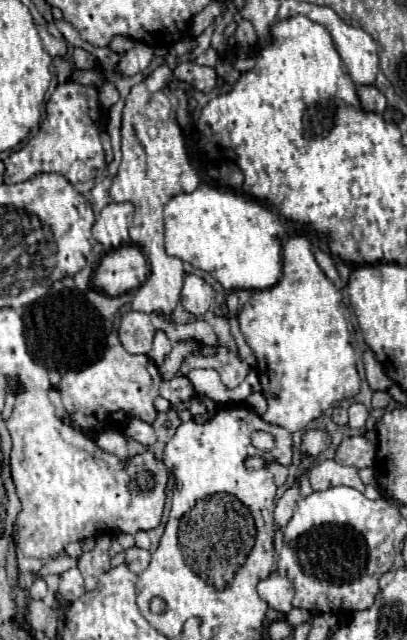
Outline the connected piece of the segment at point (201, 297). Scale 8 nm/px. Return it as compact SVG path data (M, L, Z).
M186 274L184 276L184 288L182 288L182 306L194 314L202 316L214 298L214 288L206 284L200 276L196 274Z

